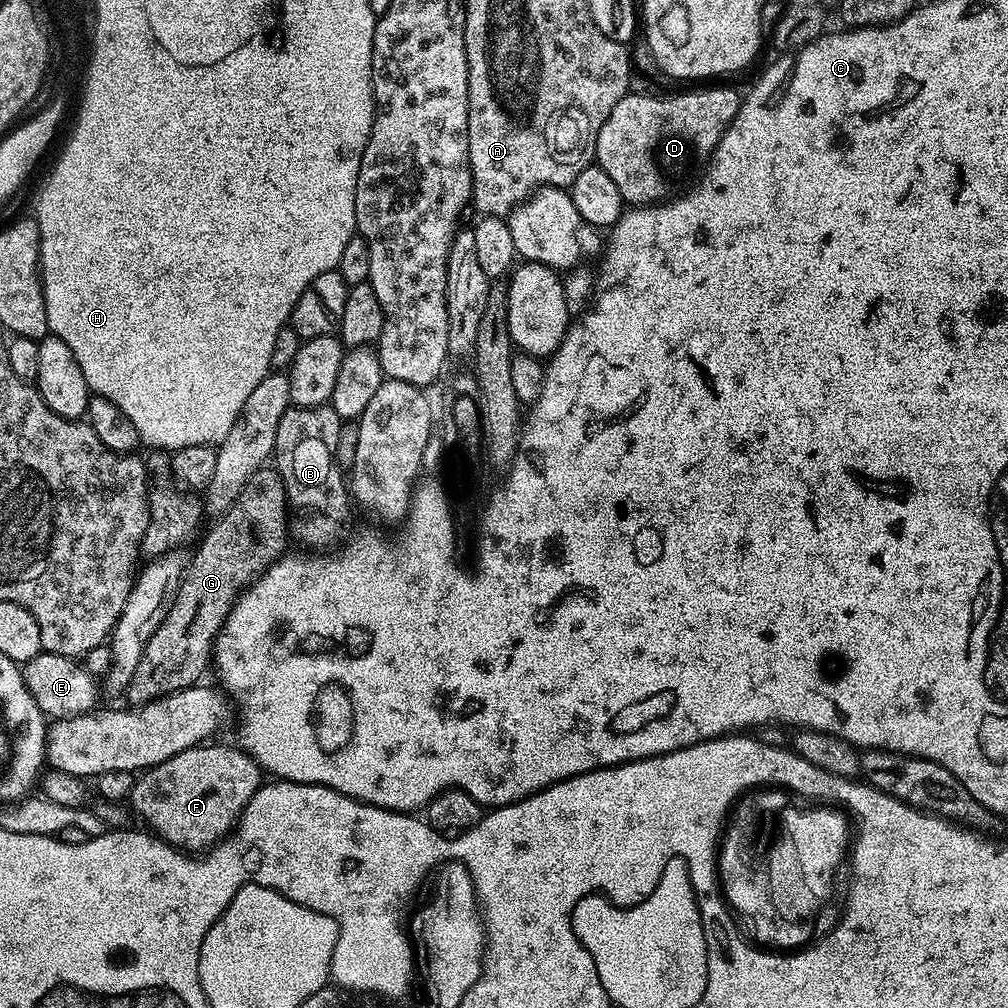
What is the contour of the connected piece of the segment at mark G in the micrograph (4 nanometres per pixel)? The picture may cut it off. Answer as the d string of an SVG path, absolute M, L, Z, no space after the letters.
M275 467L259 468L242 486L238 498L234 498L227 508L223 509L220 521L203 533L199 541L200 549L193 554L192 560L187 561L184 574L180 578L180 585L176 595L172 598L172 605L162 618L158 630L146 642L146 650L138 662L138 670L134 670L132 681L128 684L126 695L128 704L139 706L156 699L158 696L169 696L172 692L180 692L183 688L190 688L201 683L204 671L214 660L216 636L222 630L230 610L239 600L241 594L269 568L273 562L285 555L290 540L290 509L288 495L284 489L284 479Z

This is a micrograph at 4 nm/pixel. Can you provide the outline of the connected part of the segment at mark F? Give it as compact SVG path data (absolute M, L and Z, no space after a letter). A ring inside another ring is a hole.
M205 742L197 747L187 748L174 754L174 758L166 758L166 762L141 771L127 798L127 803L132 804L133 810L149 824L145 825L155 835L165 844L171 844L173 848L188 854L200 854L221 843L235 829L250 798L264 782L260 764L247 751L216 743Z

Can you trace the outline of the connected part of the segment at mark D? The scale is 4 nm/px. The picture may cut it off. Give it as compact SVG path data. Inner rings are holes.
M700 88L697 92L680 92L677 96L626 95L620 99L618 106L614 106L614 110L610 110L610 118L606 118L606 122L602 122L602 130L598 130L595 163L610 174L625 205L663 204L681 195L694 178L707 169L716 155L722 134L738 114L741 99L741 93L736 93L732 88Z

